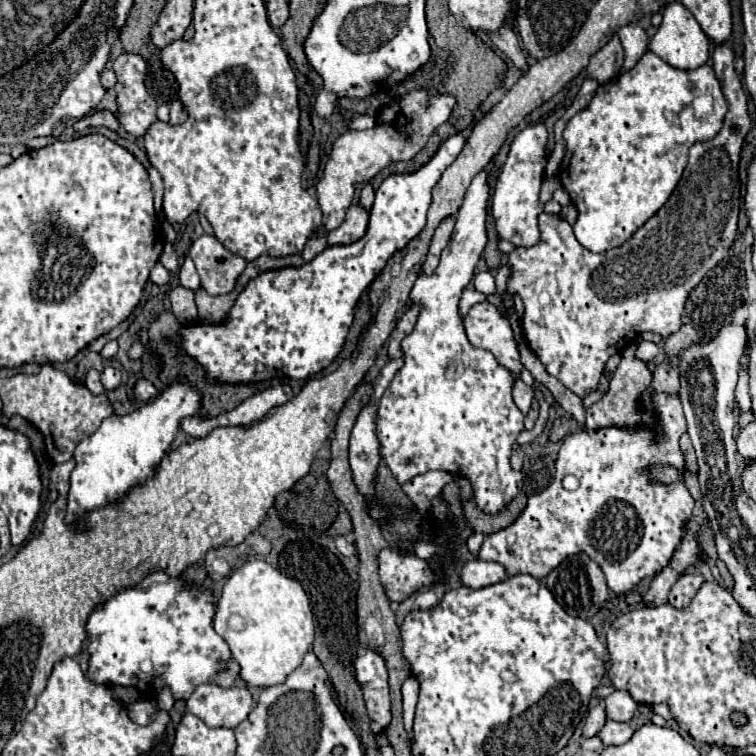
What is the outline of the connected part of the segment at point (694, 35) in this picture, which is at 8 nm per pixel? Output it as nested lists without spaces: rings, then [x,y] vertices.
[[[673,1],[663,11],[663,23],[659,25],[657,33],[649,41],[649,51],[659,55],[663,61],[677,69],[697,69],[707,63],[709,57],[709,39],[699,27],[693,13],[679,1]]]

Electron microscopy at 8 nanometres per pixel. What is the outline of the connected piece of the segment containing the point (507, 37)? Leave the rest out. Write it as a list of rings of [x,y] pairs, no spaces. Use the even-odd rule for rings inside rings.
[[[501,29],[497,33],[491,33],[489,37],[515,63],[517,69],[521,69],[523,73],[527,71],[527,67],[529,67],[527,57],[523,55],[523,49],[519,45],[519,37],[517,37],[517,33],[513,29]]]

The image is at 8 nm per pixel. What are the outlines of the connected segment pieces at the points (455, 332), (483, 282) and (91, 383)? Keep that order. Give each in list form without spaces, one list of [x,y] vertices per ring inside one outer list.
[[[481,171],[469,185],[463,205],[457,211],[457,223],[453,235],[441,253],[441,263],[433,277],[419,275],[413,289],[411,301],[421,303],[421,315],[411,335],[403,341],[403,369],[395,375],[389,389],[383,393],[377,411],[377,439],[381,445],[383,463],[391,469],[397,483],[403,485],[403,475],[421,475],[425,471],[455,471],[469,479],[473,487],[475,505],[489,515],[503,511],[511,499],[523,487],[523,473],[513,471],[509,465],[511,447],[517,435],[523,431],[523,413],[517,409],[511,397],[515,375],[505,371],[497,359],[483,349],[475,349],[463,329],[459,315],[459,299],[465,285],[473,279],[477,261],[487,245],[487,201],[489,201],[489,173]]]
[[[479,271],[473,279],[473,285],[475,285],[477,291],[481,291],[485,295],[495,293],[495,281],[493,281],[493,275],[489,271]]]
[[[91,369],[91,371],[87,373],[87,389],[89,389],[93,395],[101,395],[101,393],[105,391],[103,385],[101,385],[101,379],[99,379],[99,371]]]

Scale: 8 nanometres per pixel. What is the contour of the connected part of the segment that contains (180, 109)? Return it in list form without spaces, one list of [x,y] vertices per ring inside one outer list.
[[[173,101],[170,103],[169,123],[171,123],[171,125],[179,125],[179,123],[183,123],[185,119],[187,119],[187,111],[185,111],[183,103],[181,103],[181,101]]]

